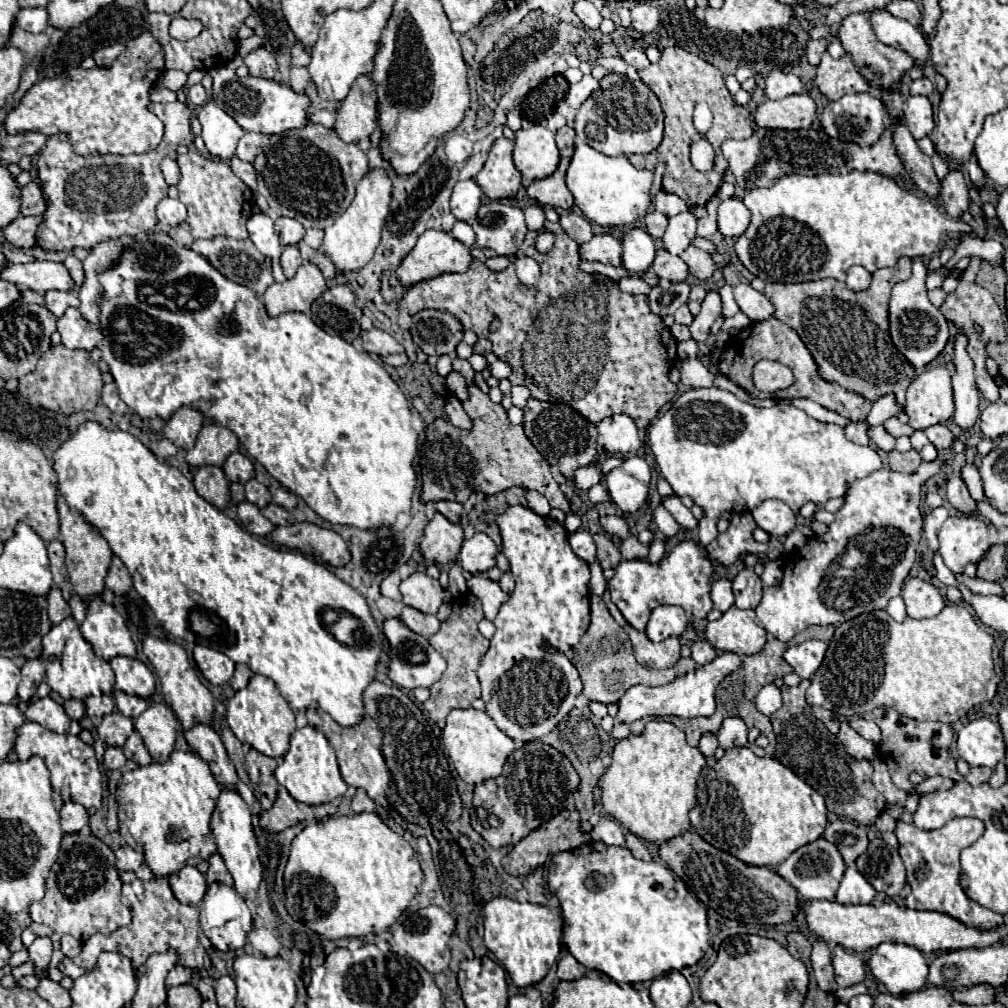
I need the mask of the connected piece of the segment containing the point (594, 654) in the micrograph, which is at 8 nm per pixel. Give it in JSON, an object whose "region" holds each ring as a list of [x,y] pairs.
{"region":[[[590,595],[590,609],[592,609],[592,623],[588,631],[584,633],[584,637],[580,639],[580,645],[574,649],[574,657],[572,657],[572,663],[576,665],[580,679],[582,679],[582,694],[586,695],[590,701],[598,701],[606,705],[617,703],[620,695],[624,695],[624,691],[628,691],[628,687],[632,685],[640,685],[640,683],[642,685],[666,685],[677,677],[696,669],[697,664],[691,657],[680,658],[674,667],[662,669],[662,671],[642,667],[632,653],[628,633],[624,631],[624,627],[620,627],[614,621],[602,597]]]}

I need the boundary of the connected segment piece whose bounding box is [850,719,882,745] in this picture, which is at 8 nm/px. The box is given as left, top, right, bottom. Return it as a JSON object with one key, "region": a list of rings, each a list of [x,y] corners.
{"region":[[[854,719],[854,721],[850,721],[850,725],[852,725],[860,735],[864,735],[864,739],[880,745],[880,735],[882,735],[882,733],[880,733],[880,729],[876,727],[876,723],[866,721],[866,719]]]}

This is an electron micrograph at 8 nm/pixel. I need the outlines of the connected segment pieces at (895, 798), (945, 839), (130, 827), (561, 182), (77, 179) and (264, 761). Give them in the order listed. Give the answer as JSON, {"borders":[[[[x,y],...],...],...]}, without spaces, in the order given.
{"borders":[[[[872,759],[872,765],[874,765],[874,777],[872,777],[872,783],[876,785],[876,789],[886,797],[886,801],[890,803],[896,803],[896,805],[904,805],[906,801],[906,793],[902,789],[898,789],[892,779],[890,779],[890,773],[888,773],[888,767],[882,759]]],[[[970,817],[952,819],[950,823],[934,831],[924,831],[924,829],[914,827],[912,823],[898,821],[894,835],[898,837],[900,857],[906,865],[908,883],[912,887],[910,897],[904,899],[906,907],[918,909],[918,911],[942,911],[978,929],[992,929],[992,927],[1002,925],[1004,917],[1000,913],[986,909],[978,905],[976,901],[968,899],[968,895],[960,887],[960,851],[976,843],[976,839],[980,839],[982,833],[984,833],[984,823]]],[[[176,749],[170,753],[166,763],[150,763],[138,767],[118,783],[118,797],[122,799],[122,807],[124,807],[124,815],[118,815],[119,833],[127,845],[146,855],[146,865],[152,869],[154,875],[168,877],[170,873],[176,873],[186,863],[202,859],[204,845],[208,845],[206,857],[210,857],[216,851],[216,845],[212,841],[210,817],[218,795],[220,795],[220,785],[210,773],[208,763],[204,763],[204,759],[200,759],[192,751],[186,753]]],[[[566,147],[560,151],[558,169],[546,179],[532,181],[526,189],[528,197],[536,199],[542,205],[550,205],[550,207],[562,209],[562,211],[568,211],[574,205],[574,197],[566,187],[566,169],[568,169],[568,163],[572,159],[572,151],[574,151],[572,147]]],[[[174,101],[174,103],[150,103],[148,109],[152,113],[160,113],[162,123],[166,125],[164,139],[154,151],[148,151],[144,155],[76,155],[72,151],[72,145],[68,143],[68,135],[56,133],[48,139],[46,147],[40,153],[38,159],[38,177],[42,181],[42,191],[48,201],[48,211],[44,213],[44,223],[40,225],[36,237],[38,245],[46,251],[70,251],[74,247],[84,247],[92,249],[94,245],[106,241],[106,239],[116,239],[124,235],[148,235],[158,219],[156,219],[156,203],[168,195],[168,185],[160,173],[160,161],[170,153],[176,151],[178,143],[192,141],[192,129],[190,129],[190,117],[192,111],[188,109],[186,103]]],[[[250,749],[246,755],[246,771],[250,775],[250,783],[254,791],[266,795],[270,801],[276,799],[278,793],[278,783],[274,779],[274,769],[276,769],[276,759],[266,757],[258,753],[256,749]]]]}

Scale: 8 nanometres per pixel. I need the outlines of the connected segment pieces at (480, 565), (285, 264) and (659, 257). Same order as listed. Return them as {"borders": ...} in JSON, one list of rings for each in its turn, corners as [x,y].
{"borders":[[[[476,533],[472,539],[466,539],[462,543],[462,567],[472,575],[484,573],[496,565],[496,553],[498,549],[494,541],[486,533]]],[[[288,245],[282,249],[282,257],[280,257],[280,263],[282,263],[282,269],[284,269],[284,275],[290,279],[294,277],[294,273],[298,271],[298,267],[304,263],[302,257],[300,257],[300,251],[296,245]]],[[[658,249],[656,251],[656,259],[654,259],[650,269],[660,279],[668,279],[670,283],[680,283],[680,281],[686,281],[686,277],[688,277],[686,263],[680,257],[670,255],[666,249]]]]}

